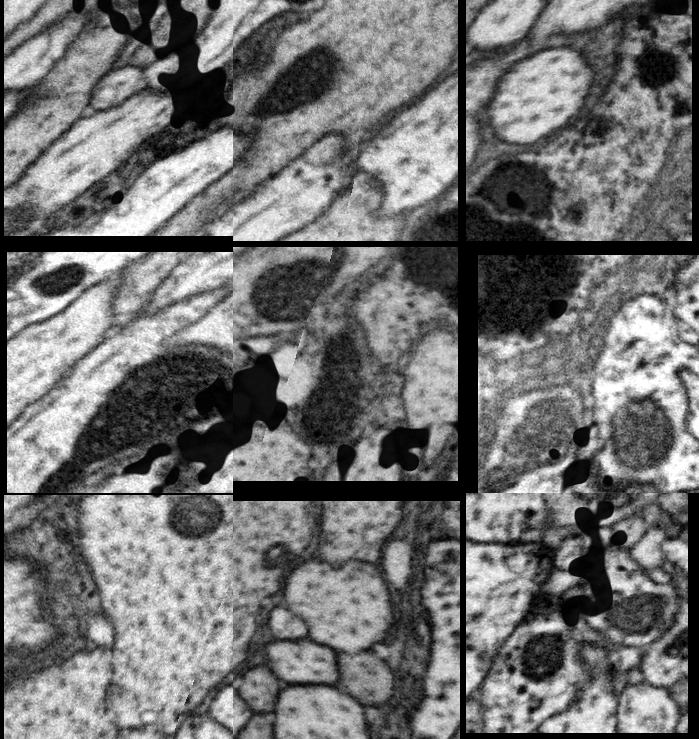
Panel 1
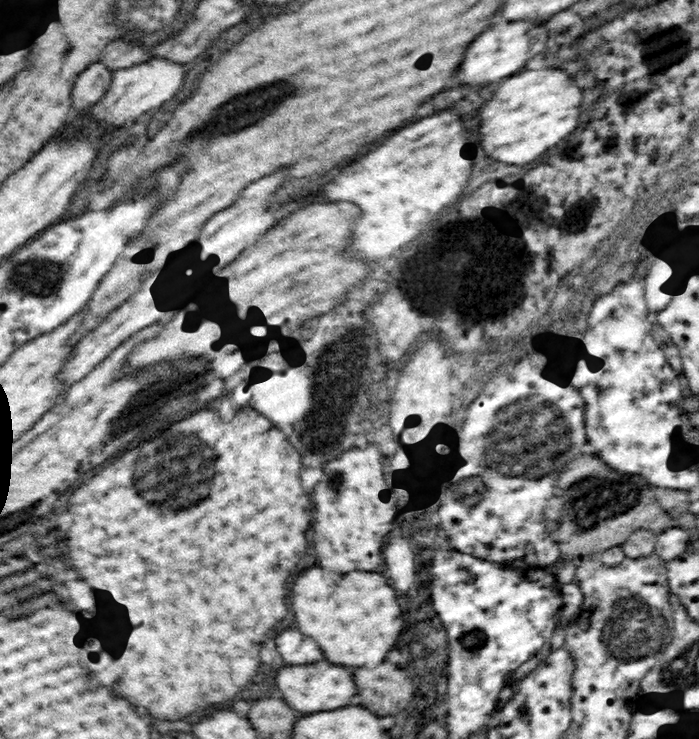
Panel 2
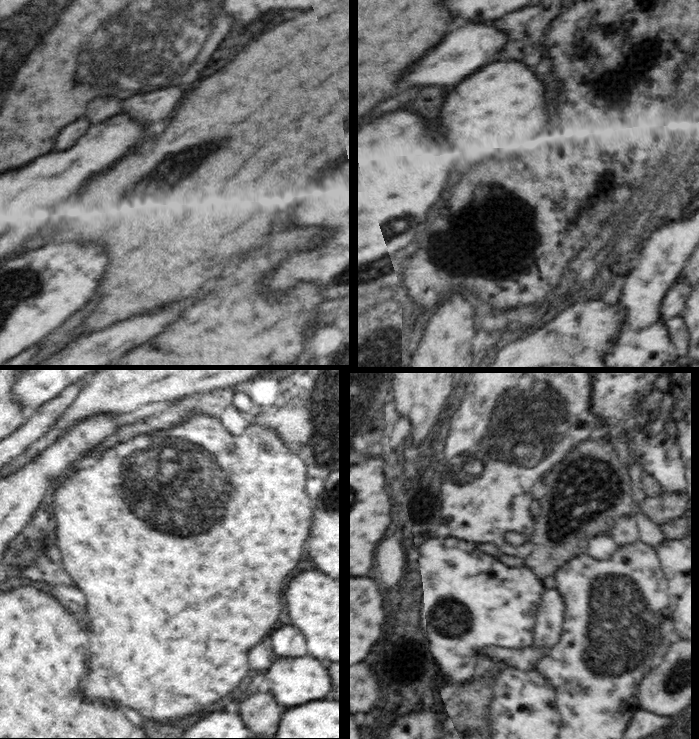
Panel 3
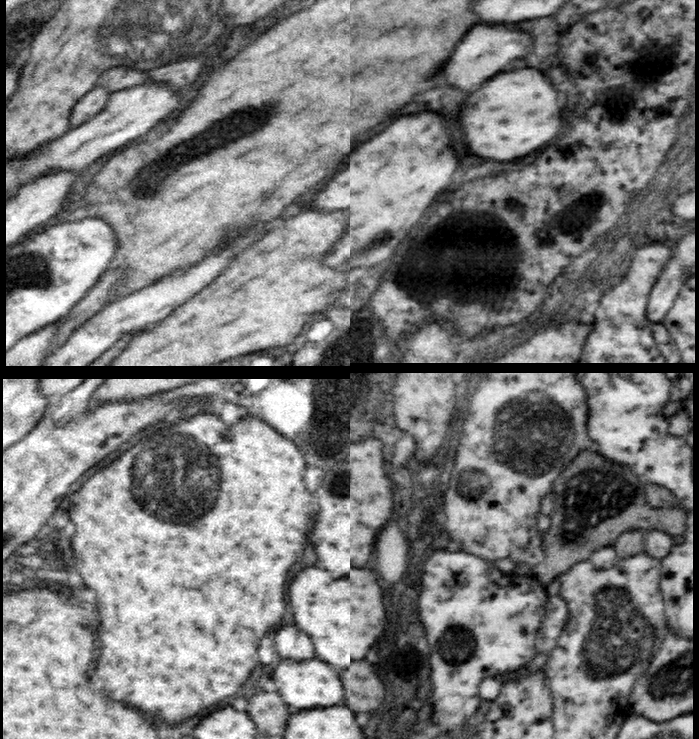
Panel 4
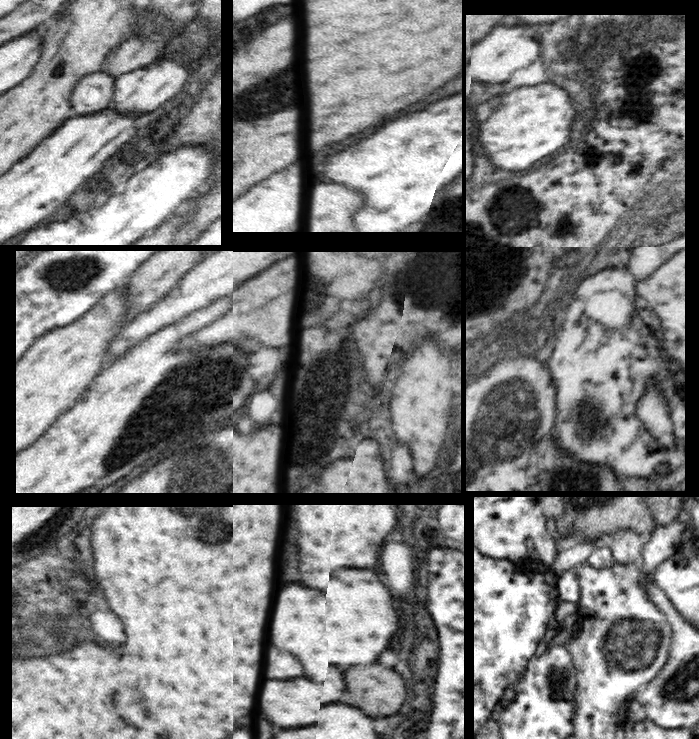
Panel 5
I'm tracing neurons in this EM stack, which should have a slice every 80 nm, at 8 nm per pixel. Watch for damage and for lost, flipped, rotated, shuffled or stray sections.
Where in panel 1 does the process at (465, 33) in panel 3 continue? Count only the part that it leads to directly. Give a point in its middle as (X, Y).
(507, 19)

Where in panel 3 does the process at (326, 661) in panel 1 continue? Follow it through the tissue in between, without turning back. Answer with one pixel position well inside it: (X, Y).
(295, 681)

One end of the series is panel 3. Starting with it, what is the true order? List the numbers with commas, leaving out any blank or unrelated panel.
3, 4, 2, 5, 1

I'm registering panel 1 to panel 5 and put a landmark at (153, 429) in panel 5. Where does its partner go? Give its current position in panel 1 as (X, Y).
(127, 425)

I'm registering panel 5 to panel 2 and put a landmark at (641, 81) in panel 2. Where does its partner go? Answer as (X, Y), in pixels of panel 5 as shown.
(619, 103)

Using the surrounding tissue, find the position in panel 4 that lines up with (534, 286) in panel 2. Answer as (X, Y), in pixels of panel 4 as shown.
(532, 280)

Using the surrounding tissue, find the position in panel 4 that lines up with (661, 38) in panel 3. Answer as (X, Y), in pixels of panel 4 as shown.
(665, 54)

